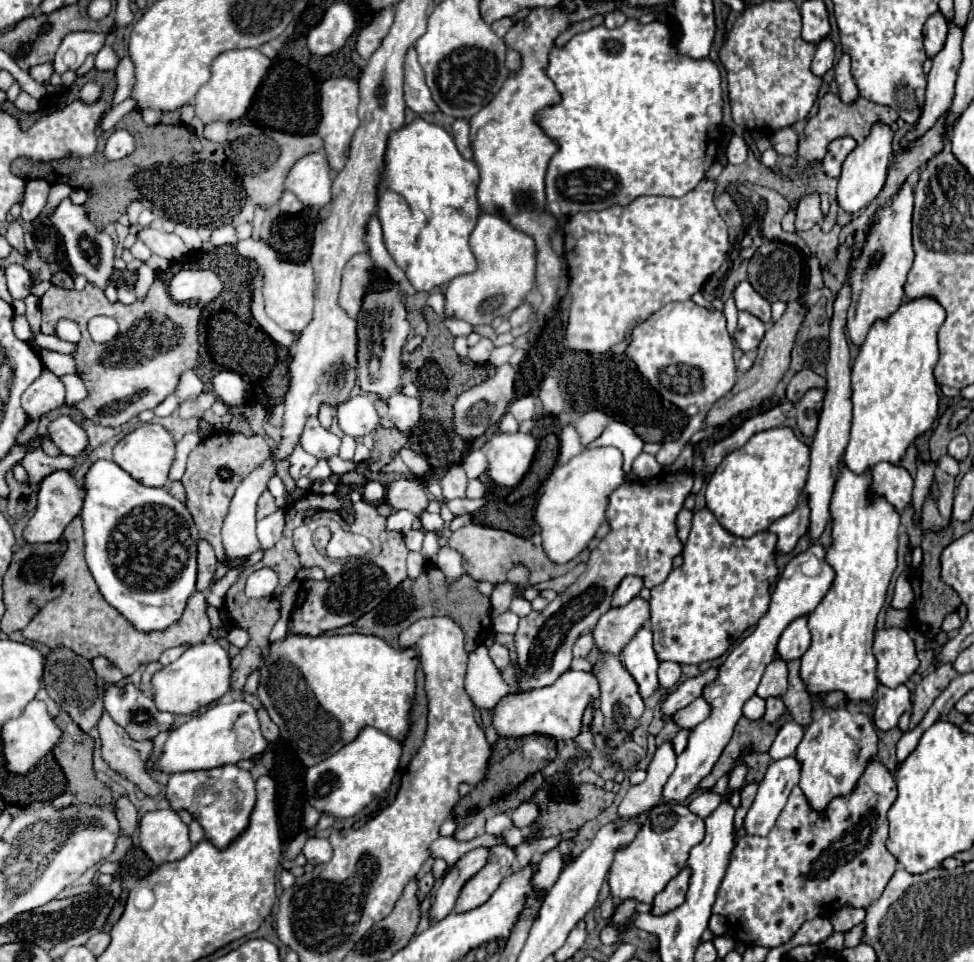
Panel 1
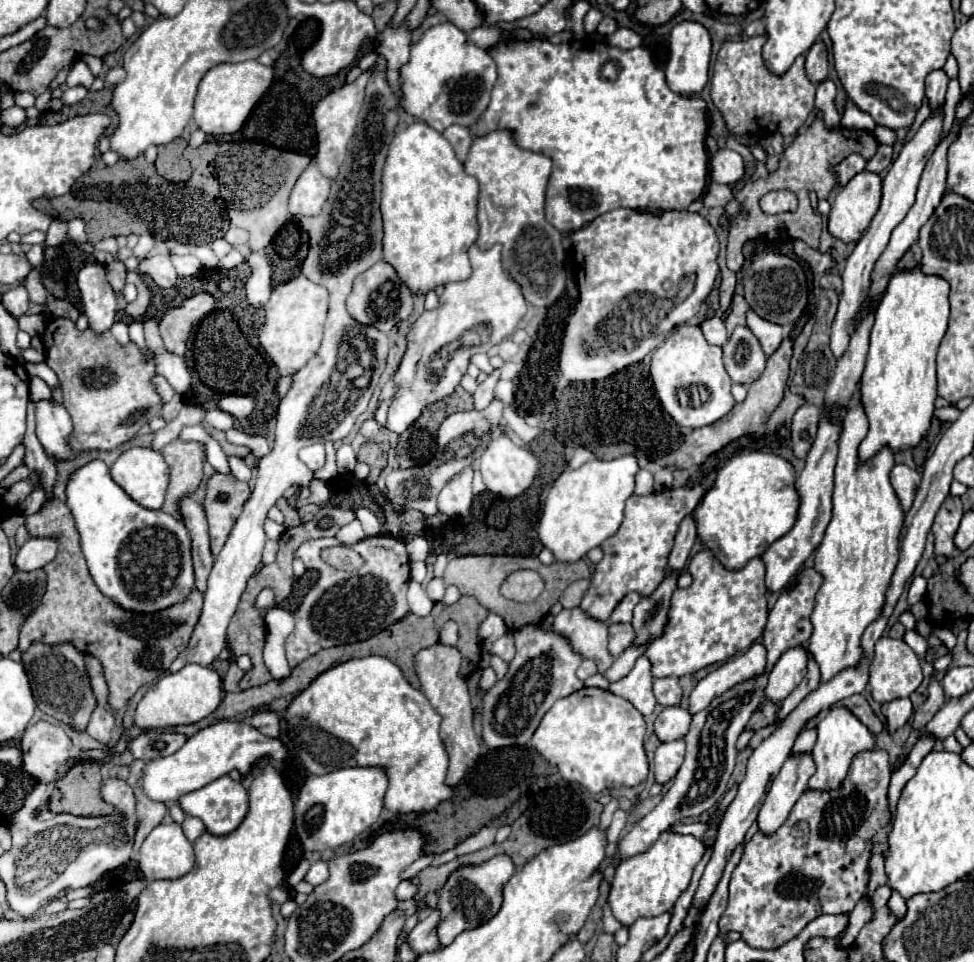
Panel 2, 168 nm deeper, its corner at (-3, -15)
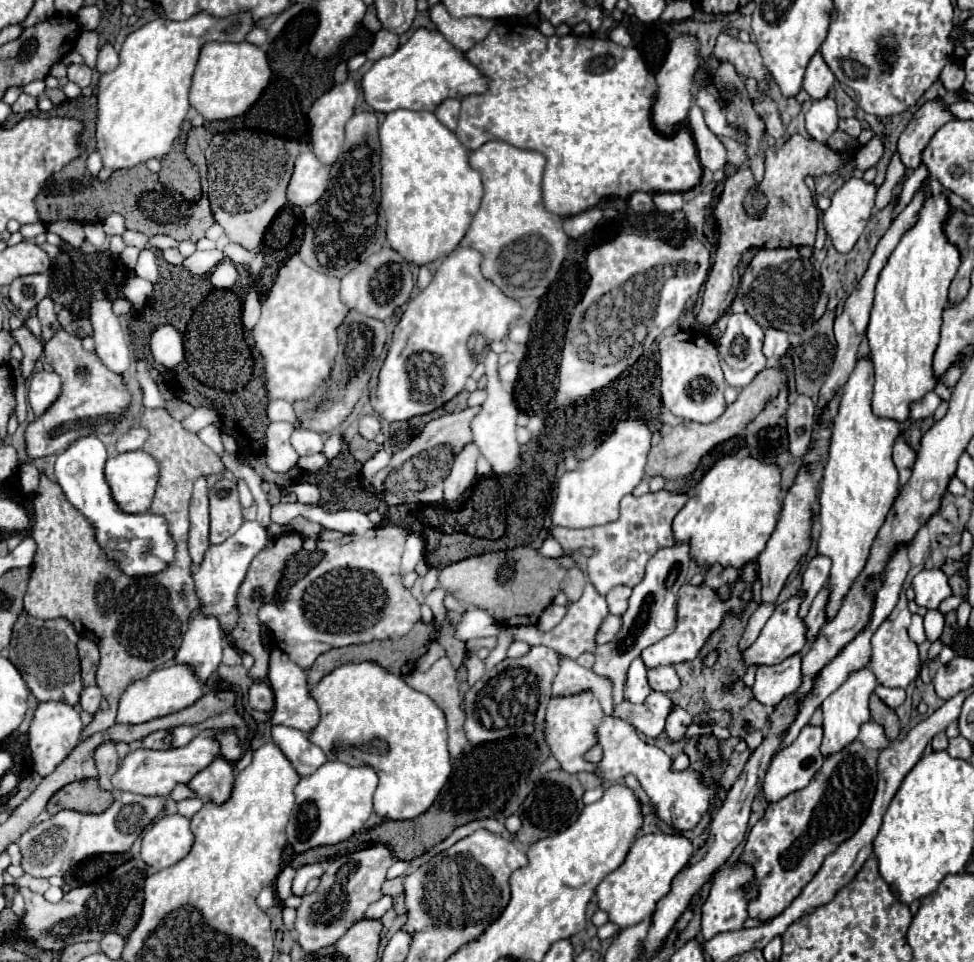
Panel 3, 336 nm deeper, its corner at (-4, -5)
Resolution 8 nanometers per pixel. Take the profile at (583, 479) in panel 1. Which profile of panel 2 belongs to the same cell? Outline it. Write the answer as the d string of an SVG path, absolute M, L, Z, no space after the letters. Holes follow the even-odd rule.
M621 455L613 461L589 461L583 467L575 471L565 471L559 475L555 485L551 487L545 507L539 519L539 539L541 543L553 551L557 561L579 561L581 557L587 555L589 549L601 545L605 539L617 533L621 521L623 521L623 507L625 501L633 495L635 489L635 475L639 471L637 457L635 455Z

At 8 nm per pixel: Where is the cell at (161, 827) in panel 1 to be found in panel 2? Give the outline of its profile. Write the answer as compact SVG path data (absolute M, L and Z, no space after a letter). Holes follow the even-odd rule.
M177 823L157 825L143 841L139 855L139 869L147 881L177 879L195 865L193 845Z

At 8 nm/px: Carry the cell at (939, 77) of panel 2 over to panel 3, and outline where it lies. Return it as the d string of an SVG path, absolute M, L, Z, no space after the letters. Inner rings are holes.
M942 99L926 101L914 113L914 117L910 119L910 123L898 139L898 153L906 169L916 169L920 165L920 155L926 149L930 137L952 119L954 115Z

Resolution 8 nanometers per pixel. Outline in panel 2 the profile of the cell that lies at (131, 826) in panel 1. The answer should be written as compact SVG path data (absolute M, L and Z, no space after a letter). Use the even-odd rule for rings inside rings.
M109 777L101 785L101 797L115 807L115 811L123 813L127 819L135 815L135 795L127 781L119 777Z

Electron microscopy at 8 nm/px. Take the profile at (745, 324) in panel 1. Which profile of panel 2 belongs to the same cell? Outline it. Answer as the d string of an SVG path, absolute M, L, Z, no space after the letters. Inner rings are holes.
M743 325L735 327L729 341L723 345L723 363L733 383L749 385L761 377L765 369L765 353L757 337Z

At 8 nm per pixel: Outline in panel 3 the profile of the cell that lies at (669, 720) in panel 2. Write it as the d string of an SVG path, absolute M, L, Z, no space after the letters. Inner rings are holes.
M652 691L642 705L622 701L620 705L614 707L612 715L630 721L646 737L658 737L664 731L666 719L672 713L672 709L674 709L674 703L668 699L666 693Z

